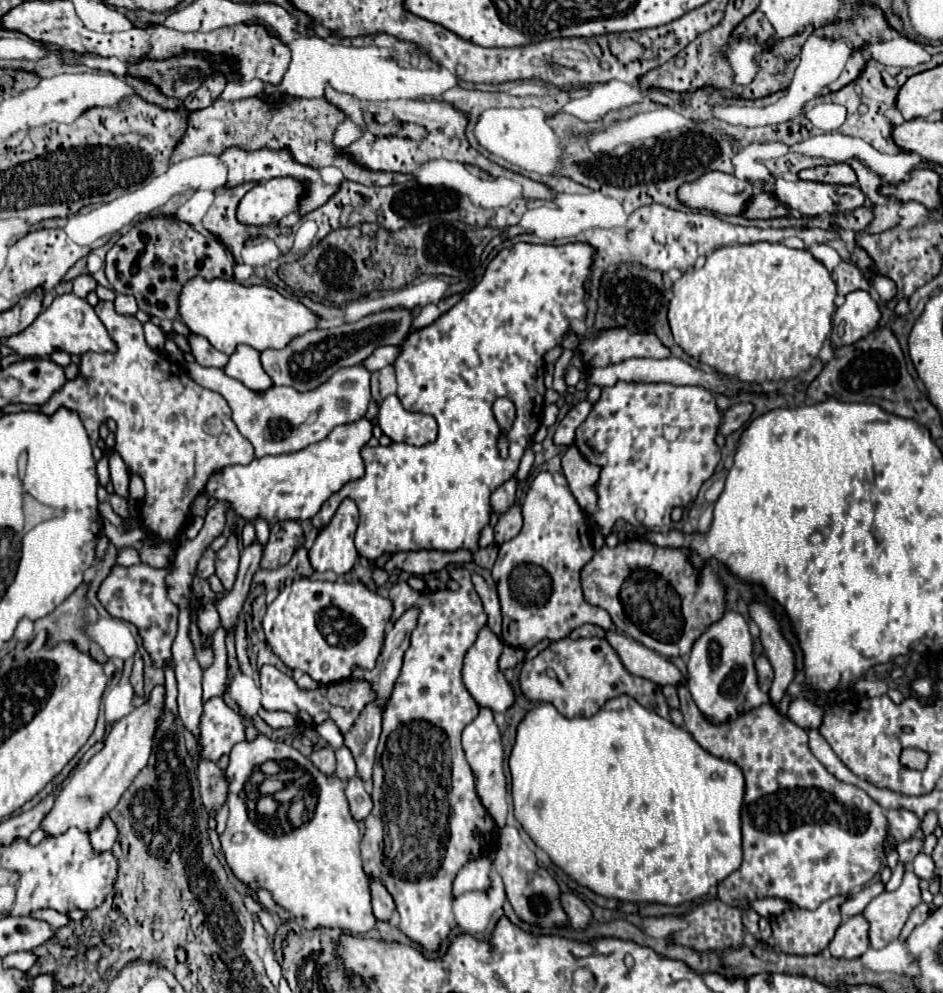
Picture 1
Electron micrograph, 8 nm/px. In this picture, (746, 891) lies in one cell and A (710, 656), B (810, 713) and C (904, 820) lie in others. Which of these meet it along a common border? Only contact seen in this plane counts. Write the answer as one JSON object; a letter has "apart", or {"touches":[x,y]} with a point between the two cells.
{"A":{"touches":[723,721]},"B":{"touches":[796,723]},"C":{"touches":[888,830]}}

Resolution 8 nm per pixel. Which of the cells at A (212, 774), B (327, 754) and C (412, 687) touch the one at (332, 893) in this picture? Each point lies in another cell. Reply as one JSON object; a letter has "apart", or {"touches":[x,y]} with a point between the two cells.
{"A":{"touches":[228,787]},"B":{"touches":[318,768]},"C":{"touches":[360,853]}}

